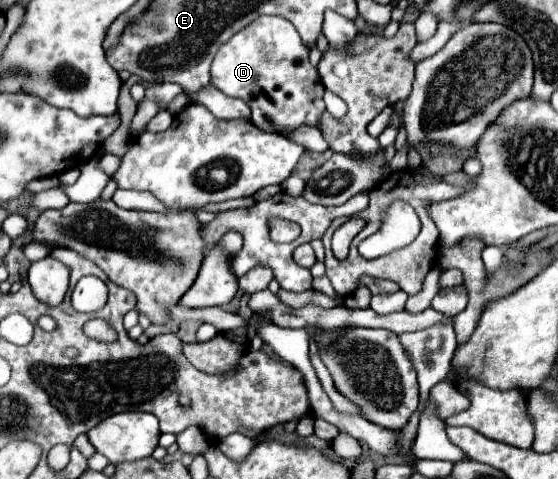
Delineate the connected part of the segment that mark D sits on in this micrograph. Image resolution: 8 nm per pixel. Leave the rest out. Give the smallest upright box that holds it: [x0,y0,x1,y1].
[211,16,325,134]

